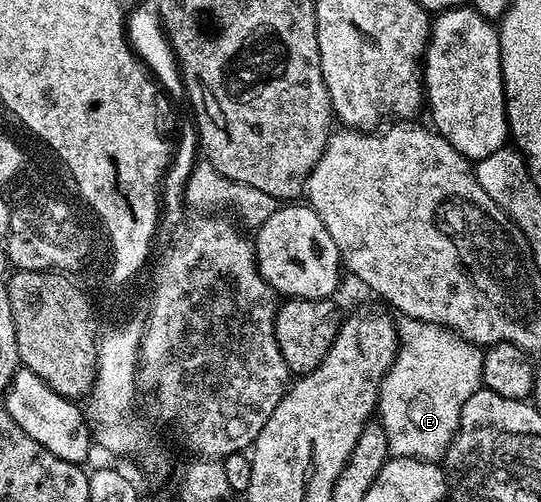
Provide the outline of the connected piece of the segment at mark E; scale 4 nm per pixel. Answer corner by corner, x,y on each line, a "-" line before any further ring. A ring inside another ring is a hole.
403,317
398,322
399,349
395,353
389,371
383,377
379,388
377,417
381,422
387,452
391,457
412,457
418,461
438,462
446,457
447,449
455,438
461,419
461,407
483,384
483,349
463,340
458,333
418,321
412,317

